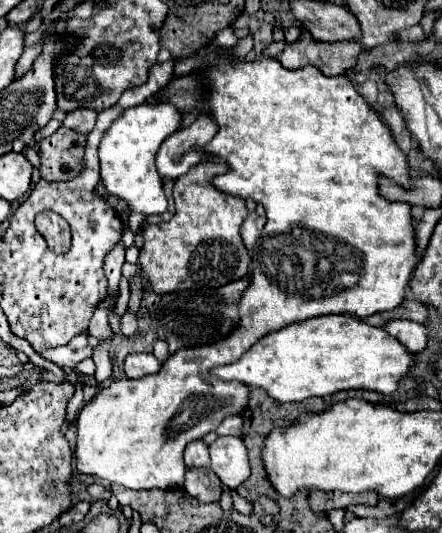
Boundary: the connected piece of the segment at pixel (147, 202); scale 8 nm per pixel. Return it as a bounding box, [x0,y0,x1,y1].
[100,102,182,214]

